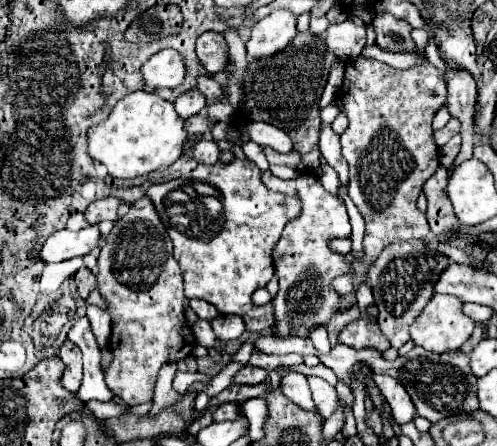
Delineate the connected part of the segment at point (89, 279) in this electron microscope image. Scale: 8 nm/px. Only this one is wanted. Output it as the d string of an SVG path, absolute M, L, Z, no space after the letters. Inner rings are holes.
M82 266L76 274L74 274L74 280L76 280L76 286L78 286L78 294L86 300L88 294L96 288L96 276L86 268Z

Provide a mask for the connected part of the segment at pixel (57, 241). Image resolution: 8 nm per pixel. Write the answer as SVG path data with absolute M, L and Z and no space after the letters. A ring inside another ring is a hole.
M96 224L86 226L78 232L60 230L60 232L54 232L44 242L40 258L46 262L62 262L62 260L70 260L74 256L84 256L84 254L90 254L94 248L98 248L100 238L102 238L102 234Z

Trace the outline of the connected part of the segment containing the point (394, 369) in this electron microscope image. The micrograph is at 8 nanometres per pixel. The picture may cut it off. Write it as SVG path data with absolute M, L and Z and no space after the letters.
M414 346L408 354L398 356L394 362L388 362L380 350L372 350L372 348L362 348L358 350L360 362L364 360L374 374L388 374L392 378L396 378L410 394L418 414L430 422L438 422L450 416L458 416L458 414L472 414L476 410L480 410L480 402L478 402L478 378L472 374L470 370L470 356L454 350L454 352L428 352L420 346Z

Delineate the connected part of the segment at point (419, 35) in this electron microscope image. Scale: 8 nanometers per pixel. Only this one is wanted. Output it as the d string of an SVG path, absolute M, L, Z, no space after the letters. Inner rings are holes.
M418 28L418 30L412 30L412 38L416 42L416 46L420 48L420 52L424 54L426 52L426 46L428 46L428 40L430 40L430 34L426 28Z

